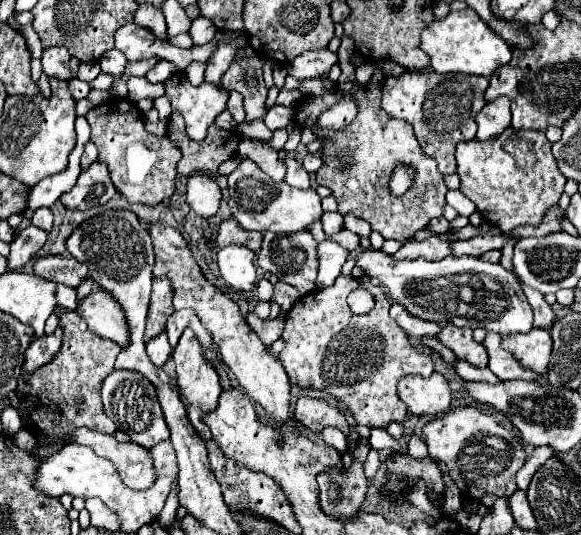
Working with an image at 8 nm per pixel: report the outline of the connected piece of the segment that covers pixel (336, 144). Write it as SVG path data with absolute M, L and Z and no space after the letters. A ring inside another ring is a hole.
M382 81L356 85L350 93L356 99L358 115L342 131L318 127L320 113L330 109L336 101L340 101L342 97L340 89L330 89L330 91L324 91L322 95L310 97L310 101L302 99L298 103L298 113L294 117L296 123L300 127L310 127L314 135L322 141L320 153L324 163L316 171L316 181L318 185L332 189L332 195L338 201L338 213L342 215L352 213L358 219L368 221L370 227L378 231L384 239L408 241L408 237L412 237L416 231L426 229L430 219L442 217L444 205L446 205L444 195L448 187L444 183L442 173L438 171L436 161L432 157L426 157L418 147L412 125L404 119L390 117L380 107ZM398 163L412 165L418 171L418 179L414 187L408 189L404 197L392 197L392 193L388 193L388 177L392 175L392 169Z

